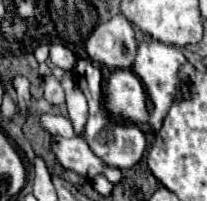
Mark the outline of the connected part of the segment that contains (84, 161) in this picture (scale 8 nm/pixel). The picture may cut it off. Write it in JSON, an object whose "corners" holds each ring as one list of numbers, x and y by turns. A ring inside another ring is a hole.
{"corners":[[50,136,50,142,52,142,52,150,56,154,56,160,68,168,68,170,74,170,76,174,80,176,86,176,86,178,94,178,96,174,104,172,106,178,116,184,120,182,120,170,118,168,112,168,112,166,106,166,92,150,90,146,74,136,74,138,62,138,62,136]]}

